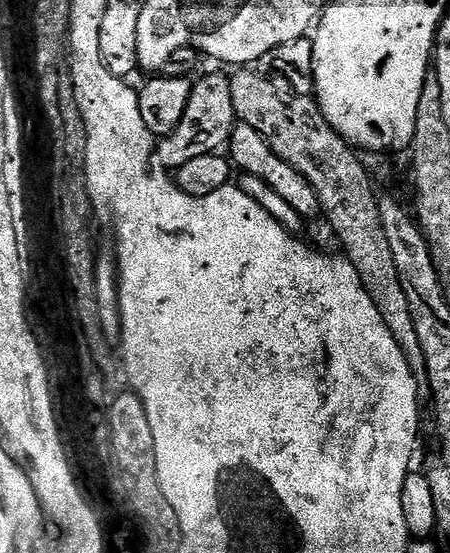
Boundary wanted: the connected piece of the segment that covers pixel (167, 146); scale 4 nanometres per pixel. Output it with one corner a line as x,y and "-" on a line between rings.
227,74
204,75
193,82
190,101
186,105
186,113
182,113
178,129
159,140
158,163
161,168
181,167
194,157
202,157
202,153
217,153
227,144
238,122
234,113
234,97
230,97
231,84

